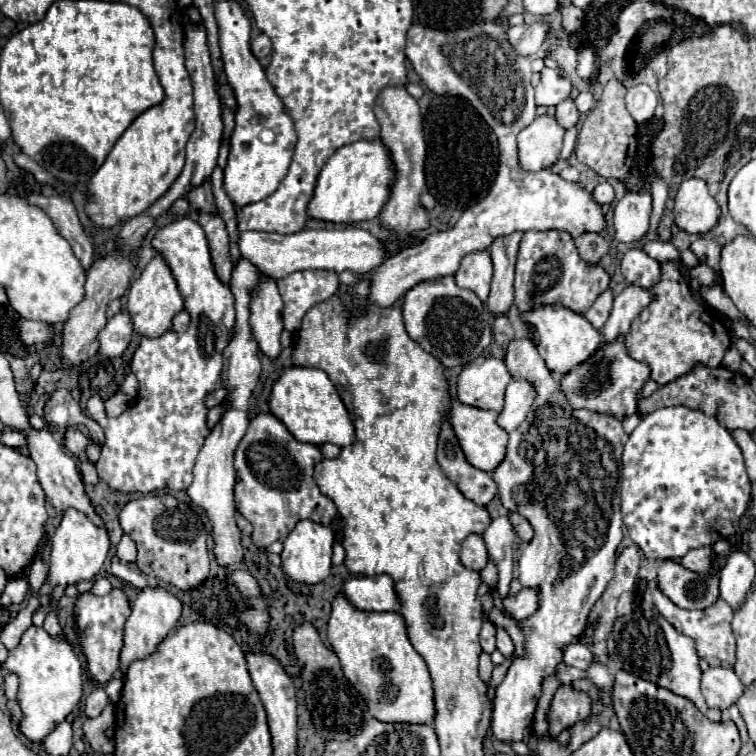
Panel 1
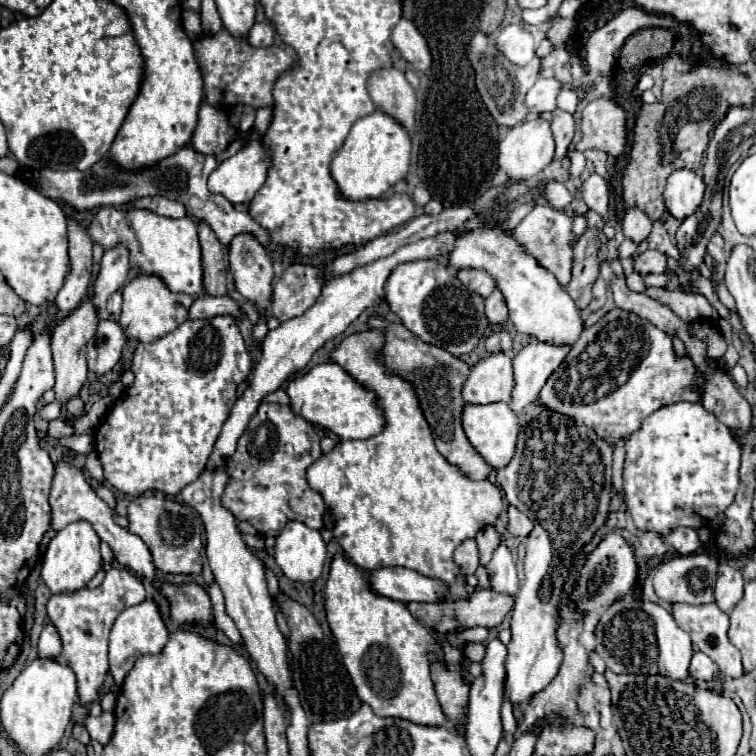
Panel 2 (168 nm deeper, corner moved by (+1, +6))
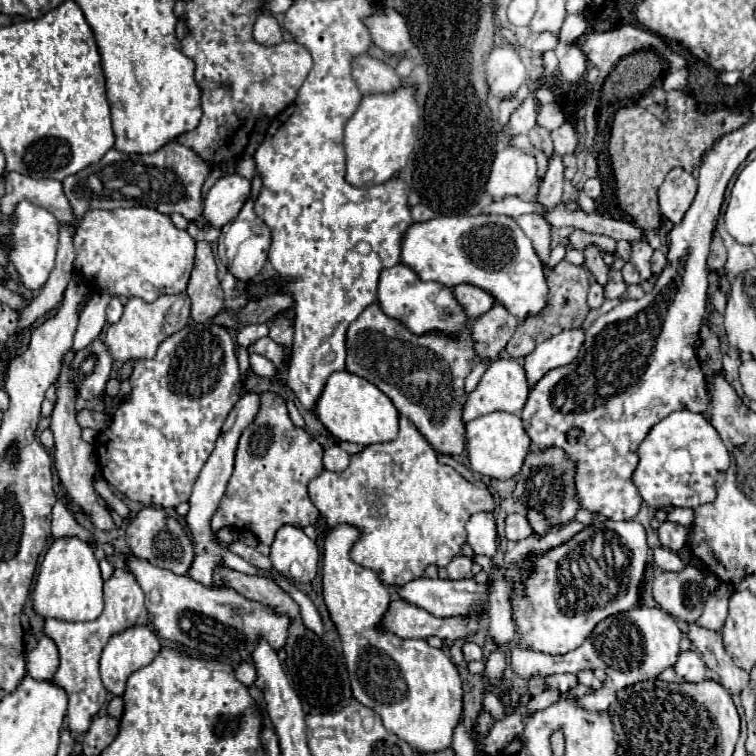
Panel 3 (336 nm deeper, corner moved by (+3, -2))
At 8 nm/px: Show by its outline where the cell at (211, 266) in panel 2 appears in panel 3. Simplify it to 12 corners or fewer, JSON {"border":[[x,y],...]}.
{"border":[[197,242],[187,286],[191,318],[211,320],[223,308],[217,260]]}

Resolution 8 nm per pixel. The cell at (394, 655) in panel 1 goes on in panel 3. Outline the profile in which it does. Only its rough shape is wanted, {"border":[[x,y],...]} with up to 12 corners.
{"border":[[331,528],[323,598],[353,696],[421,752],[463,712],[447,650],[381,628],[391,596]]}

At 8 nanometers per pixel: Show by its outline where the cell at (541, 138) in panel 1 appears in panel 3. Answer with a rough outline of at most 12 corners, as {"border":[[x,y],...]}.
{"border":[[505,146],[485,190],[497,200],[537,184],[537,162]]}

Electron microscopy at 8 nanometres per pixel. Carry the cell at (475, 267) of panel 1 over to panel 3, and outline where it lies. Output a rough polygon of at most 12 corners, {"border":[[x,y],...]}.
{"border":[[459,284],[453,288],[469,316],[479,318],[495,304],[489,292]]}

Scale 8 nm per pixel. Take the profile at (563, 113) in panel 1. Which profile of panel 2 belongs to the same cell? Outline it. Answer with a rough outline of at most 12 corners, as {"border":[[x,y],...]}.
{"border":[[555,108],[551,130],[555,156],[561,160],[573,140],[575,120]]}

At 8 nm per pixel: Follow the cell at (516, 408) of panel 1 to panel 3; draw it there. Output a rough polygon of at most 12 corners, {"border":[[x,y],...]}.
{"border":[[583,330],[561,332],[525,356],[529,386],[577,358]]}

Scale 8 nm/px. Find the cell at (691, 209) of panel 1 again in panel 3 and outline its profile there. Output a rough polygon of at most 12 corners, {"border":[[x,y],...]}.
{"border":[[683,168],[667,174],[659,188],[661,214],[679,224],[697,192]]}

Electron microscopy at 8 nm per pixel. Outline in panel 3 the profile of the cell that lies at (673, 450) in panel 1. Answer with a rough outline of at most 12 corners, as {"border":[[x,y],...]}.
{"border":[[689,410],[655,424],[633,484],[649,508],[715,500],[731,466]]}

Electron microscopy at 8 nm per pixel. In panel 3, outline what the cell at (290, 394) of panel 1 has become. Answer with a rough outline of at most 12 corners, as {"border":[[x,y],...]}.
{"border":[[333,372],[313,416],[339,440],[391,442],[393,402],[365,378]]}

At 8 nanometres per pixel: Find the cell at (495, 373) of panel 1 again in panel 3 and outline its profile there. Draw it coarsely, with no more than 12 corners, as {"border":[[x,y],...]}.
{"border":[[499,358],[467,394],[463,422],[497,410],[519,414],[523,366]]}

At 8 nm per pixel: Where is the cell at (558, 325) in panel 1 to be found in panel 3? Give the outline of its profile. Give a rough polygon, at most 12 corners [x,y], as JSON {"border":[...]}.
{"border":[[509,216],[411,224],[401,262],[421,280],[473,284],[519,322],[549,288]]}

